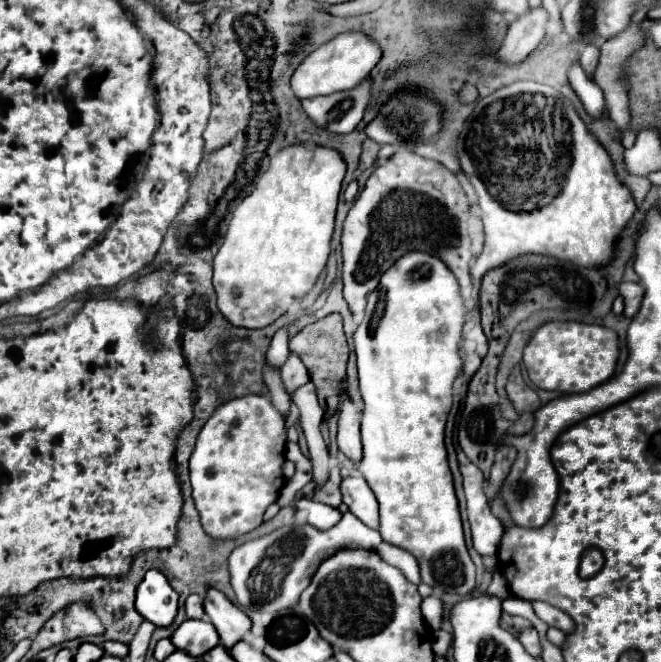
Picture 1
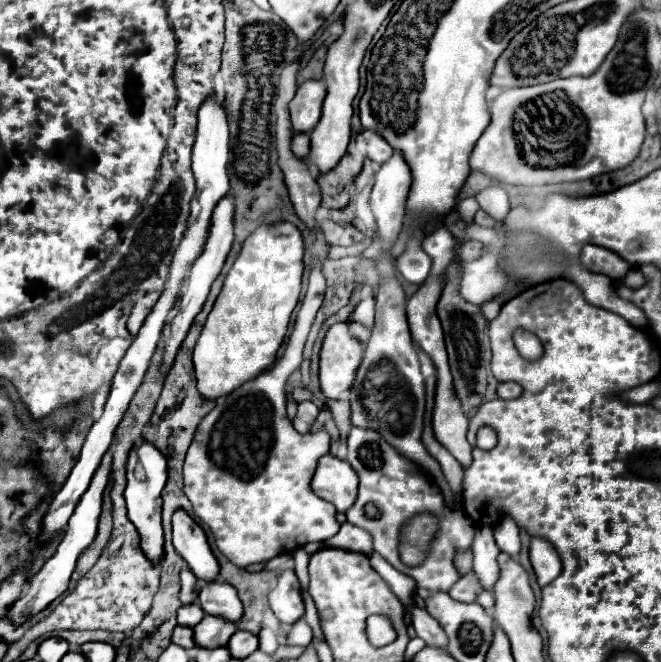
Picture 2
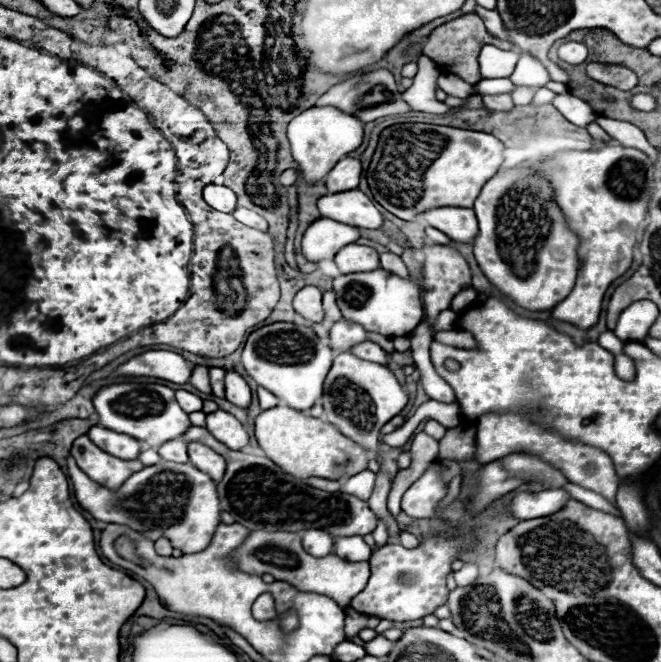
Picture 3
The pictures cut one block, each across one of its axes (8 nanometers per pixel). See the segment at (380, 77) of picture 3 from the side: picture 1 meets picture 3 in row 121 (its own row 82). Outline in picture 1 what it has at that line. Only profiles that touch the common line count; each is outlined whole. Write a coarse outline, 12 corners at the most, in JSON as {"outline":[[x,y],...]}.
{"outline":[[372,76],[358,88],[302,106],[318,126],[352,132],[362,122]]}

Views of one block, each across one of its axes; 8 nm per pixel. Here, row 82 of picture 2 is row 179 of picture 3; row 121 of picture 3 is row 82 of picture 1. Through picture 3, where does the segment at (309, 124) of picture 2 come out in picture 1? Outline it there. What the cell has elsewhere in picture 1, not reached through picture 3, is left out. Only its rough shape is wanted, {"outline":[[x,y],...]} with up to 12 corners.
{"outline":[[344,32],[296,68],[300,100],[350,90],[380,60],[364,32]]}

